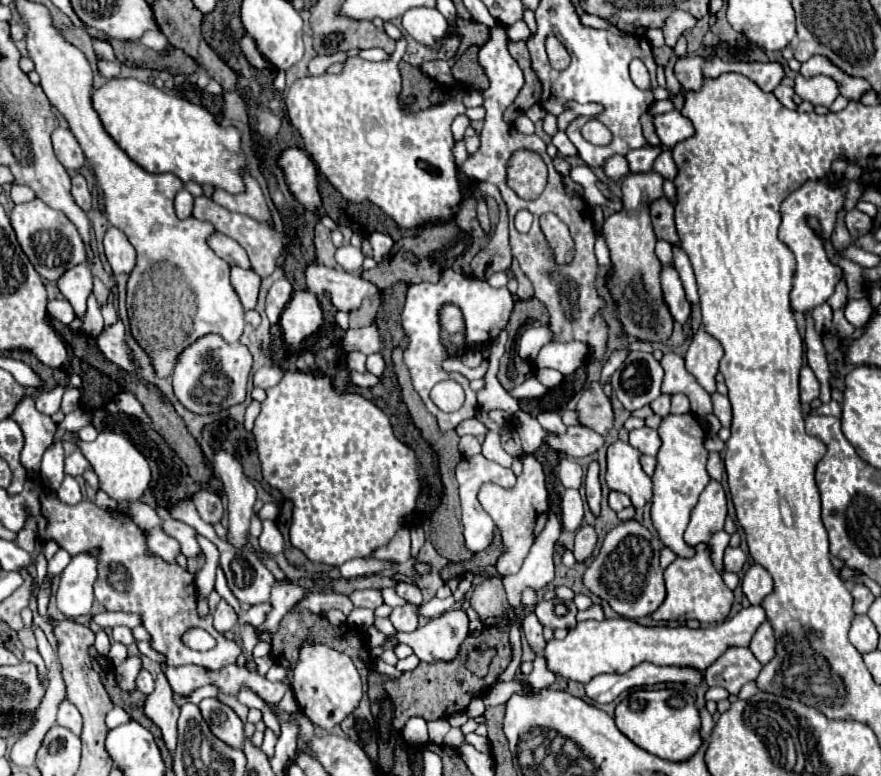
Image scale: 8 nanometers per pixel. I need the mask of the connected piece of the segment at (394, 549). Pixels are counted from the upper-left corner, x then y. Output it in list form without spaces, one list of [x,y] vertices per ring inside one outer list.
[[[401,528],[397,532],[397,536],[385,546],[385,548],[377,548],[377,552],[371,554],[371,558],[379,558],[379,560],[393,560],[393,562],[407,562],[411,558],[411,542],[409,542],[409,530]]]

